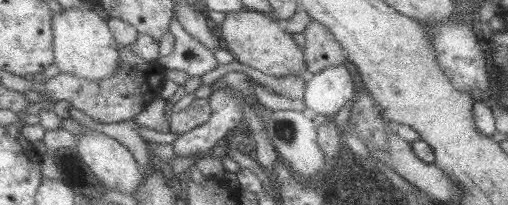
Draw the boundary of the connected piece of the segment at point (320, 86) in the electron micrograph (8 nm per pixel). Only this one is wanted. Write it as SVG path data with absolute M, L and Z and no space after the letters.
M345 65L325 69L307 81L305 103L309 114L331 116L354 97L353 77Z

